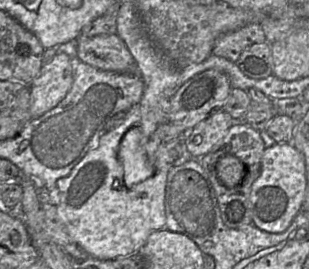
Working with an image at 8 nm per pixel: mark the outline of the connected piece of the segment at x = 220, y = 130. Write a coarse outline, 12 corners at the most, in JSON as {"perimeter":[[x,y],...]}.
{"perimeter":[[217,110],[183,133],[192,158],[211,152],[237,123]]}

